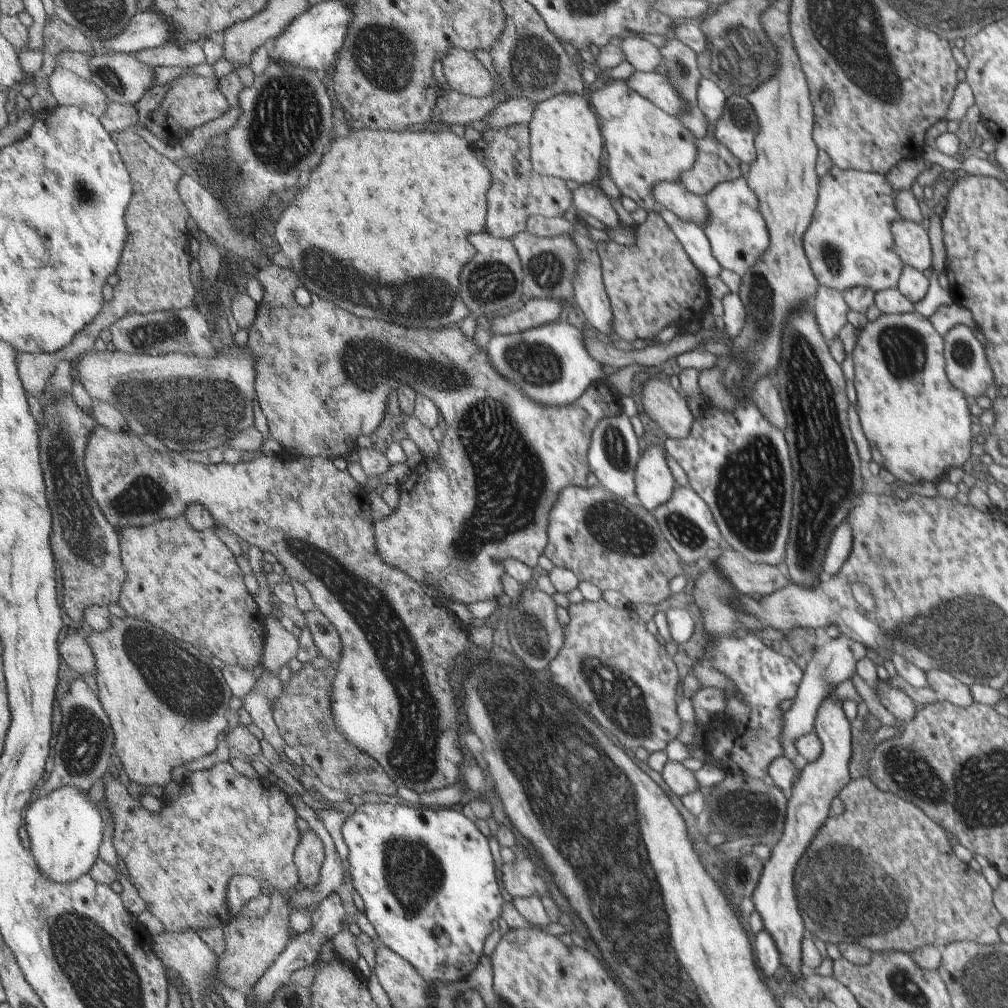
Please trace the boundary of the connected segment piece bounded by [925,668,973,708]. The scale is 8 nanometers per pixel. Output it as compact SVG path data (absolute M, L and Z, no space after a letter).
M936 668L925 672L928 687L935 692L939 700L948 701L961 708L973 702L968 686L957 680L953 673L944 668Z

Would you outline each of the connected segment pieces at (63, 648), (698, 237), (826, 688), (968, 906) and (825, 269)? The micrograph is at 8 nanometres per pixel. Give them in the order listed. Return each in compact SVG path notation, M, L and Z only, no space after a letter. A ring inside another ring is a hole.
M85 633L79 635L67 635L59 646L60 656L63 661L73 671L81 674L97 674L97 662L95 661L95 652L88 643Z
M665 208L659 213L671 230L674 231L690 261L702 271L702 275L717 278L721 266L711 252L709 241L703 229L693 222L679 220L673 212L669 212Z
M840 634L836 638L830 638L820 648L814 648L810 658L806 660L798 692L795 694L790 708L787 711L783 710L782 737L779 738L779 742L782 743L783 747L781 757L785 757L789 762L793 762L793 766L797 770L800 770L806 762L795 750L795 740L799 736L813 730L817 708L823 702L823 698L831 693L831 690L833 690L837 683L850 678L855 671L857 660L865 657L865 649L866 647L859 641L854 641Z
M869 778L847 782L839 793L839 800L843 803L843 812L825 818L793 874L798 910L802 911L811 938L817 937L824 943L835 945L854 939L870 952L903 951L910 954L924 944L937 948L955 941L999 944L997 926L1003 924L1003 918L993 908L989 884L981 873L973 872L953 854L949 848L951 842L938 824L927 818L915 804L889 792L881 792ZM875 824L879 826L879 834L883 832L883 842L875 842Z
M835 165L819 178L818 206L813 214L811 230L805 229L802 247L809 260L810 269L818 285L843 292L854 286L869 288L871 292L896 288L902 272L902 262L893 246L890 227L897 221L897 212L893 208L893 190L887 186L885 175L875 172L841 170Z

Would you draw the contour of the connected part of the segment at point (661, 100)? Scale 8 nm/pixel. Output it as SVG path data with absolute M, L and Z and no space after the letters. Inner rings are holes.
M634 71L626 80L631 90L635 90L635 94L641 94L643 98L668 115L677 116L687 106L685 102L681 102L681 96L669 84L665 74L655 74L654 71L648 73Z

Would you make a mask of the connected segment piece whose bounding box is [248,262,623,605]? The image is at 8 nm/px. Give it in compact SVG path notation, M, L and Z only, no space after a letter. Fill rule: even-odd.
M268 262L257 269L254 269L254 275L263 286L264 297L258 305L258 315L253 326L250 328L250 339L248 346L251 351L260 359L258 362L258 377L256 378L256 392L259 406L265 414L268 422L269 432L273 439L282 446L296 448L301 456L326 456L332 459L337 457L348 458L352 456L359 437L367 438L379 426L383 412L385 412L385 402L389 392L398 388L397 382L401 385L407 385L415 394L422 394L433 401L439 414L443 417L444 432L442 440L438 444L438 455L435 461L429 459L422 460L408 475L397 485L398 505L383 520L375 522L374 529L377 540L377 552L383 560L397 570L404 570L407 576L415 582L431 584L438 590L439 597L447 597L453 601L465 603L468 605L479 600L492 600L502 592L500 576L505 573L502 567L502 560L506 558L515 558L520 560L528 567L537 564L537 556L545 552L547 540L549 540L549 514L550 508L557 500L561 490L567 487L585 488L585 480L589 474L589 462L587 460L587 451L590 448L590 440L593 437L595 425L607 417L615 417L623 414L619 406L619 394L615 390L608 389L603 382L597 382L570 405L542 405L528 397L515 383L506 379L491 364L486 350L477 346L473 337L467 337L460 328L443 328L443 330L429 330L429 328L405 328L397 326L393 322L385 320L361 320L351 316L351 312L339 308L338 303L329 302L320 295L311 293L311 304L303 308L295 300L295 290L304 286L302 279L294 269L288 270L279 268L275 264Z

